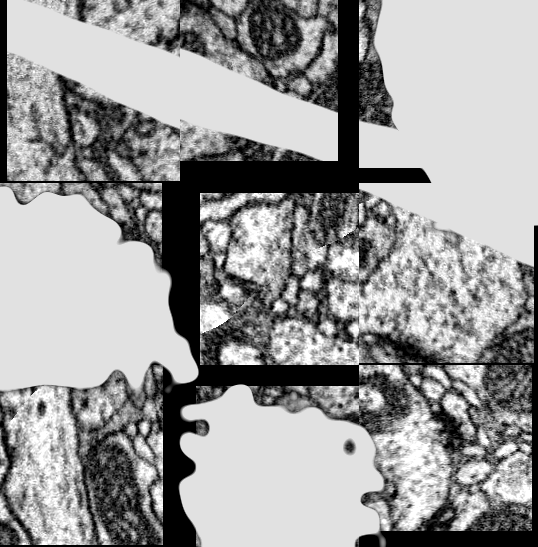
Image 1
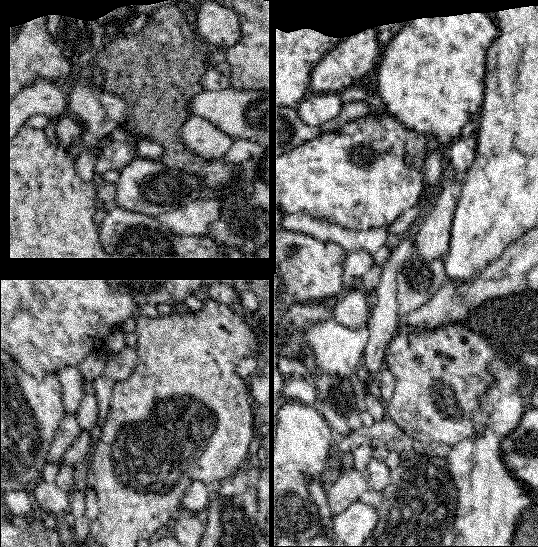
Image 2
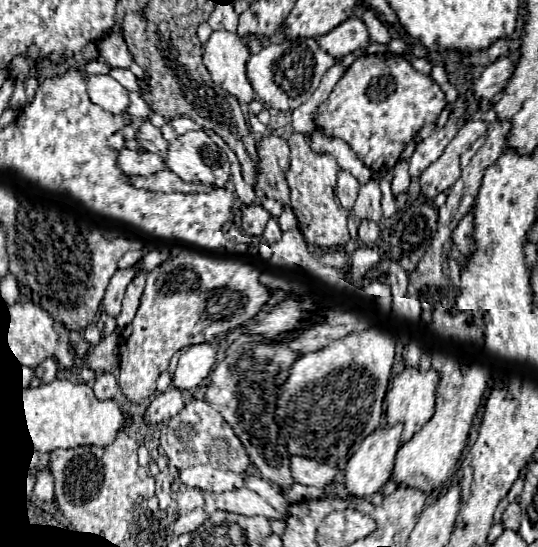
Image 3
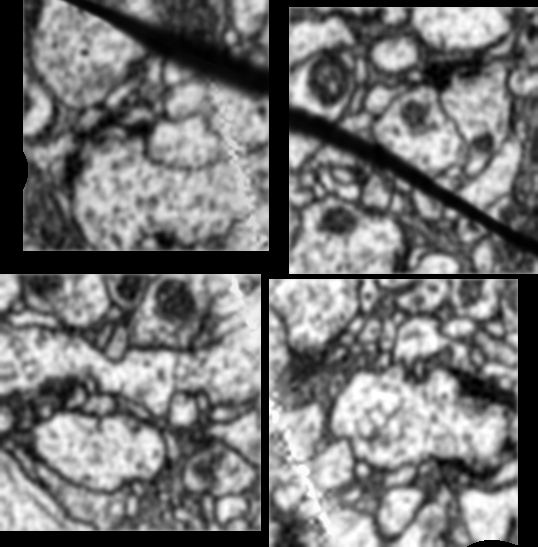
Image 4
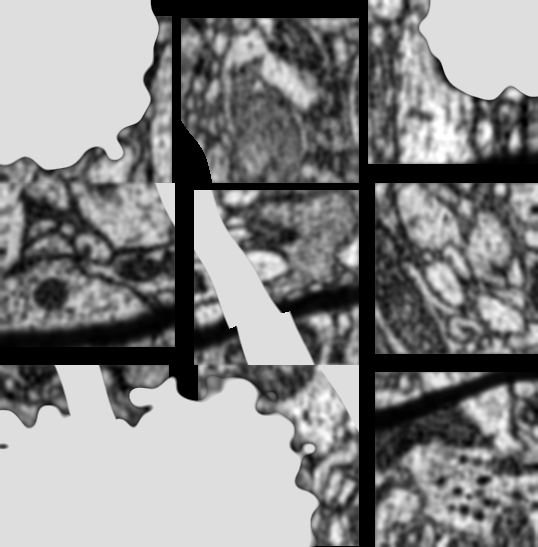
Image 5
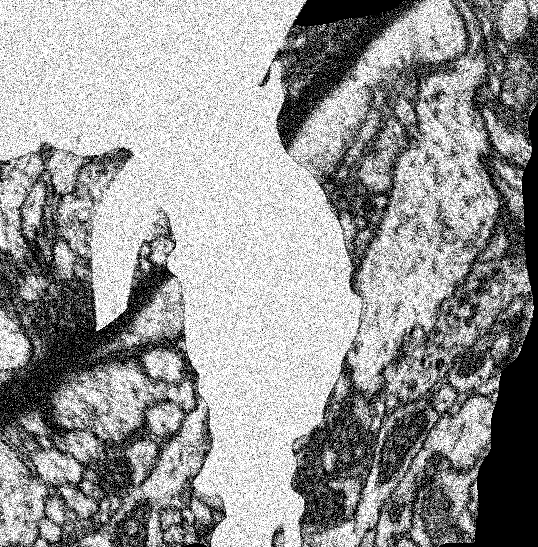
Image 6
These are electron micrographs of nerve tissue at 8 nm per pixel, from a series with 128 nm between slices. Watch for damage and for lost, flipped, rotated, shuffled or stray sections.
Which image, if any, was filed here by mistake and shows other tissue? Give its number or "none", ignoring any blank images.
none

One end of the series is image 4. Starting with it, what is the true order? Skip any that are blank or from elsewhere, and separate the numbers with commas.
4, 3, 1, 2, 5, 6

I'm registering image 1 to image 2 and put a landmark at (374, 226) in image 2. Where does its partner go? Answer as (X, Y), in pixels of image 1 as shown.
(154, 191)

